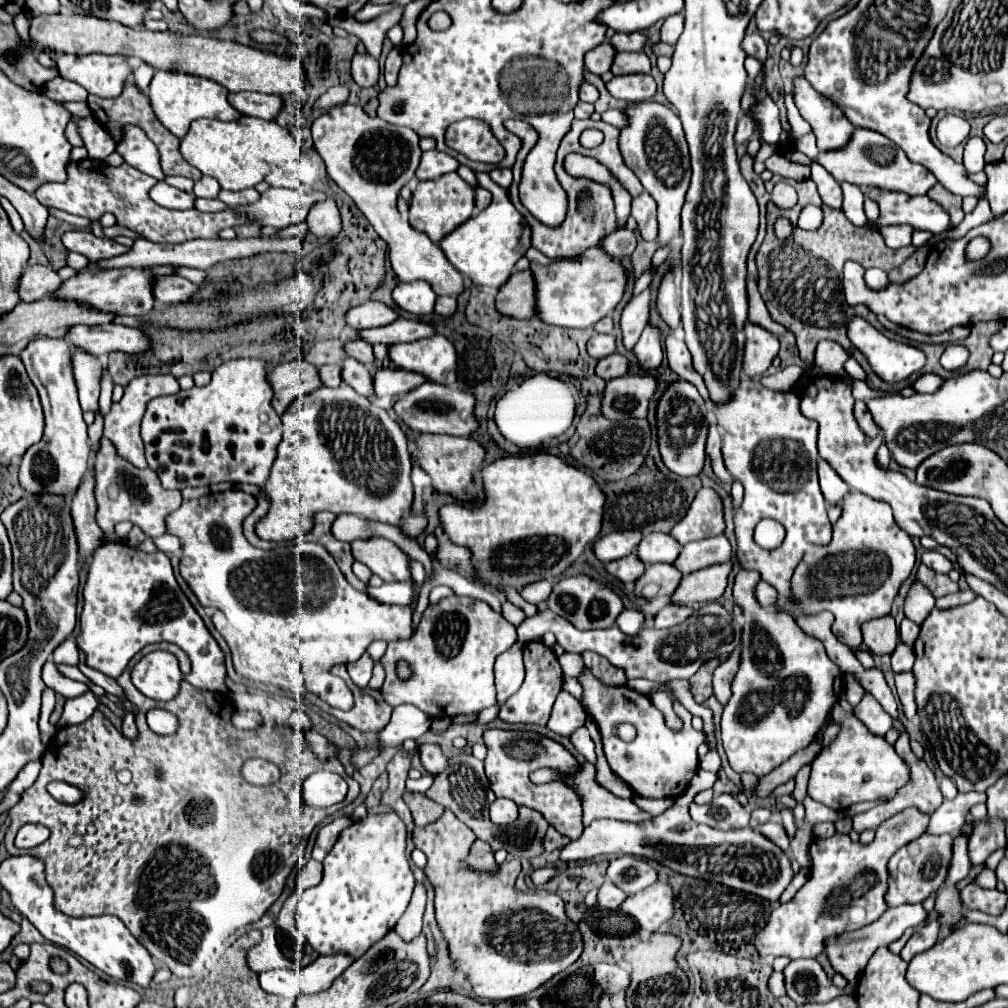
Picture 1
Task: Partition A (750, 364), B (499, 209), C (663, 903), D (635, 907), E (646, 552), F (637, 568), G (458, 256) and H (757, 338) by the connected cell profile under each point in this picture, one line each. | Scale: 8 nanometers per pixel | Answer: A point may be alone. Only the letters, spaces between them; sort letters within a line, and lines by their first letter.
A H
B G
C D
E
F

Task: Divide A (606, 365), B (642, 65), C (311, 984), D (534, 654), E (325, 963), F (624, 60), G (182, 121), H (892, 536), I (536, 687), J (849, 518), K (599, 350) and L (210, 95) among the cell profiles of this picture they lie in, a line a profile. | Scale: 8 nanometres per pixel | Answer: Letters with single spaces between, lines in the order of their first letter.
A
B F
C E
D I
G L
H J
K

